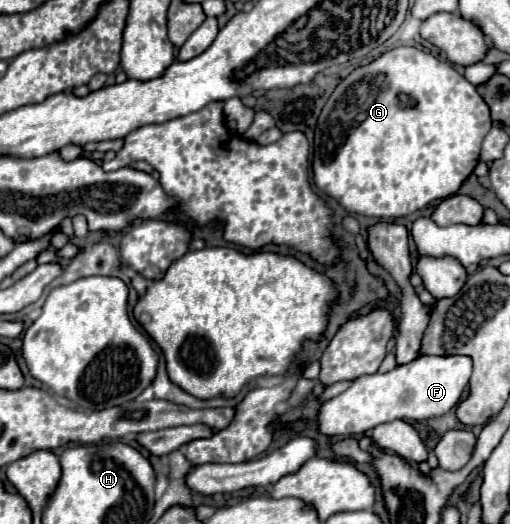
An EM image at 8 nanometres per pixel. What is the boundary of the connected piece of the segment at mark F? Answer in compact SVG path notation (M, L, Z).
M418 355L414 361L396 365L388 373L362 375L344 393L322 405L318 413L320 431L328 437L358 435L396 419L424 421L440 417L460 403L470 373L472 359L468 355Z

